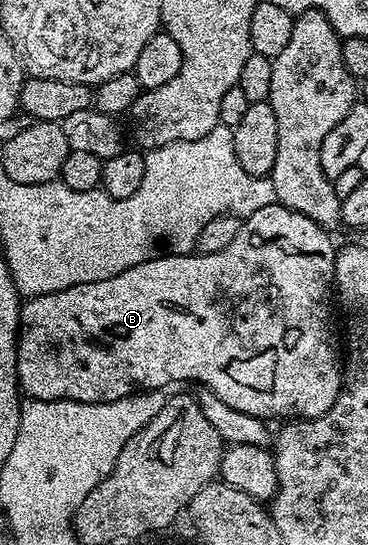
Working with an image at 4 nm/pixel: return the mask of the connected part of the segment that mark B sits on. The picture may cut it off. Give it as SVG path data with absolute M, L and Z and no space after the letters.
M273 204L266 208L258 208L249 218L243 219L240 223L238 236L222 252L213 254L169 254L161 253L159 258L151 258L142 264L134 264L134 268L126 268L126 272L118 272L118 276L110 276L106 280L94 280L90 284L74 284L74 288L62 288L62 292L50 292L49 294L38 294L35 298L29 298L22 306L22 329L18 335L18 345L16 348L16 376L20 383L20 389L29 399L46 400L47 402L57 402L59 398L74 400L75 402L113 402L122 400L126 396L145 390L164 390L171 382L196 382L200 386L210 388L218 396L218 400L226 400L230 408L238 408L238 412L246 412L255 418L273 420L272 418L284 417L284 420L303 420L306 418L321 418L334 404L334 400L340 395L340 384L342 381L342 354L336 351L336 338L332 335L332 314L328 311L328 297L331 299L334 294L334 264L336 263L337 247L332 246L332 238L325 227L318 225L310 216L302 216L302 212L294 212L290 208Z

